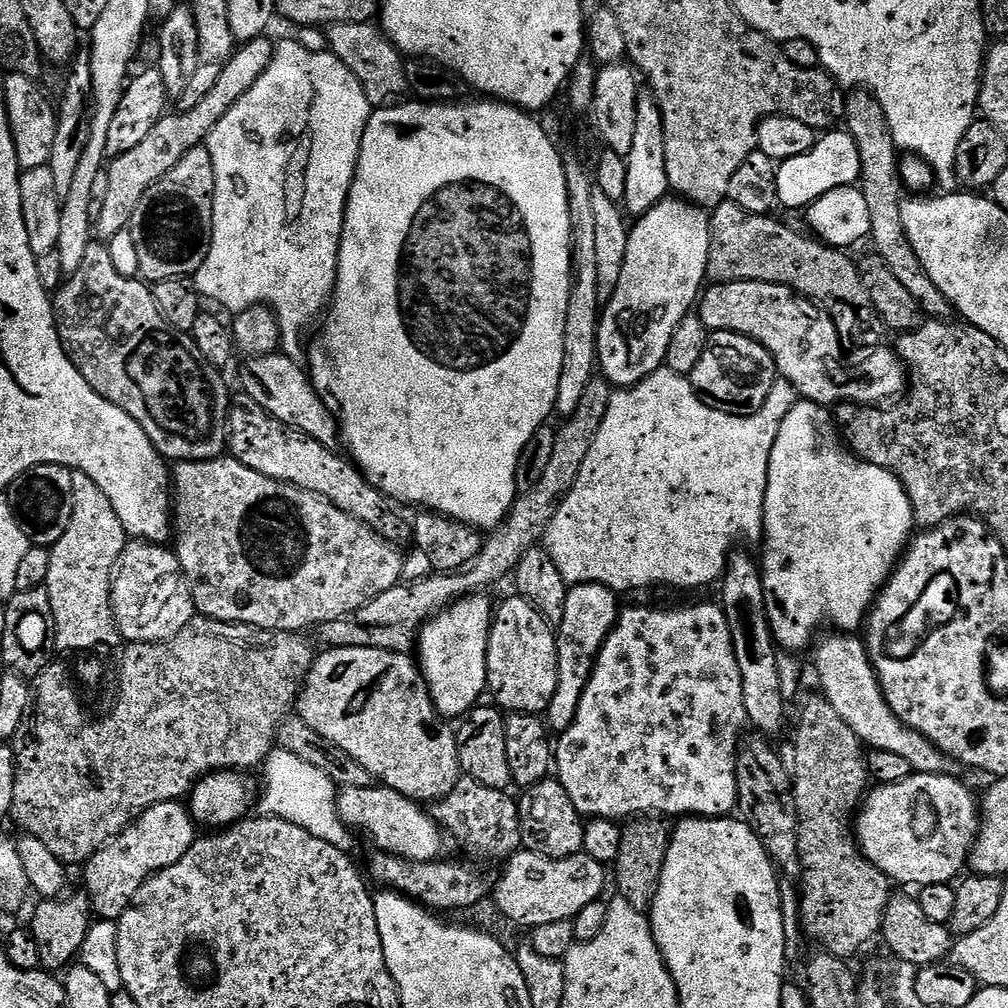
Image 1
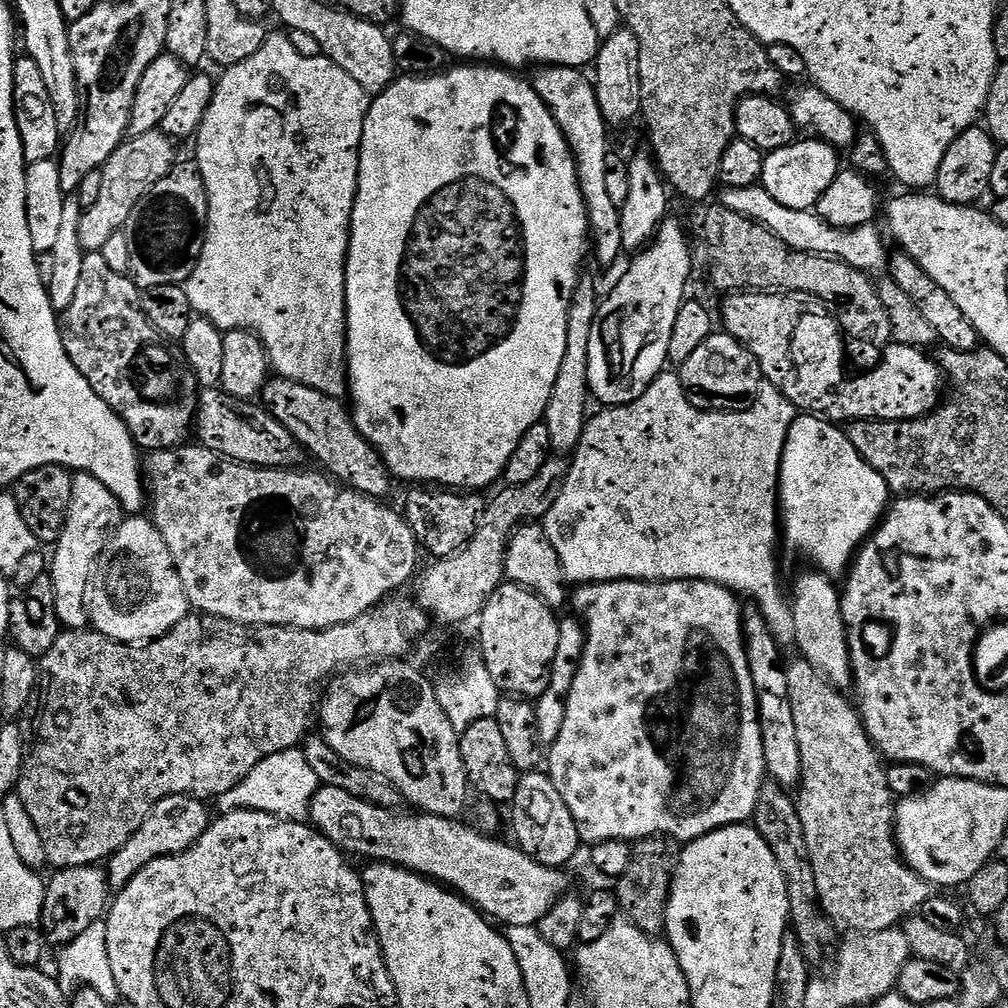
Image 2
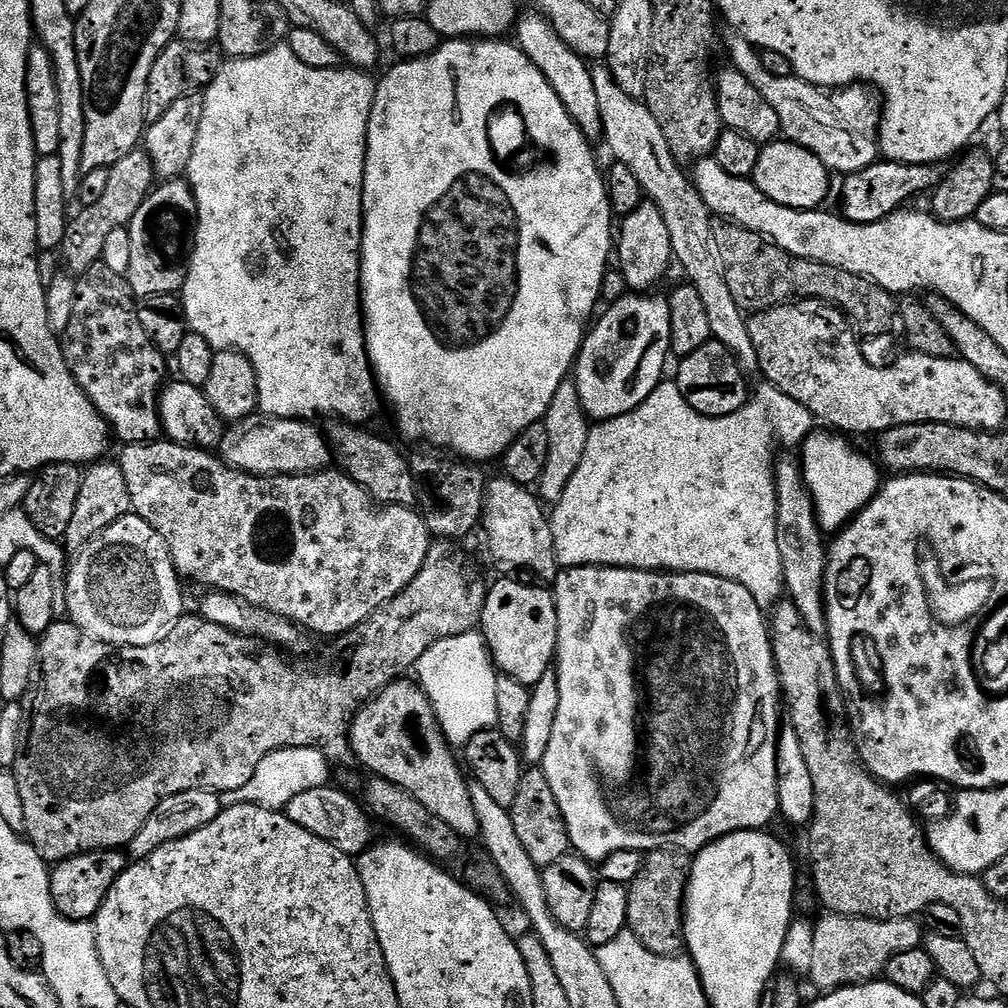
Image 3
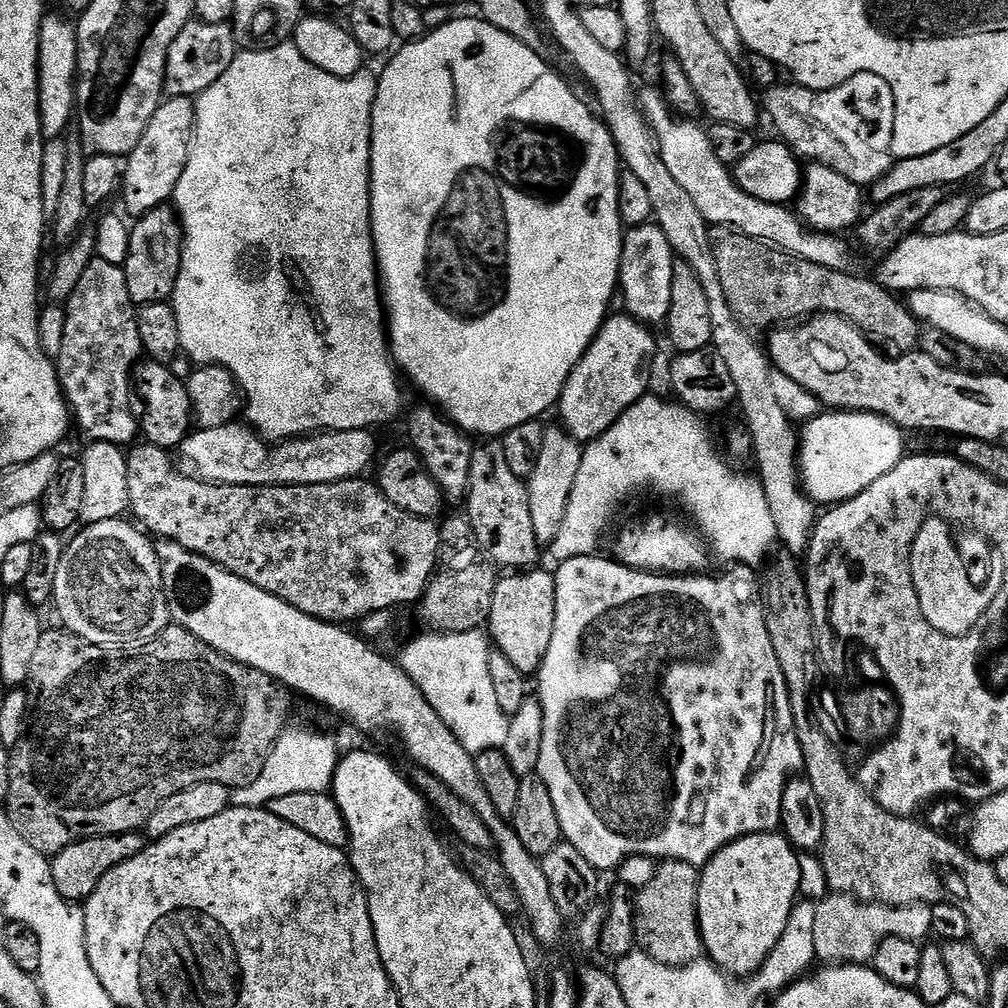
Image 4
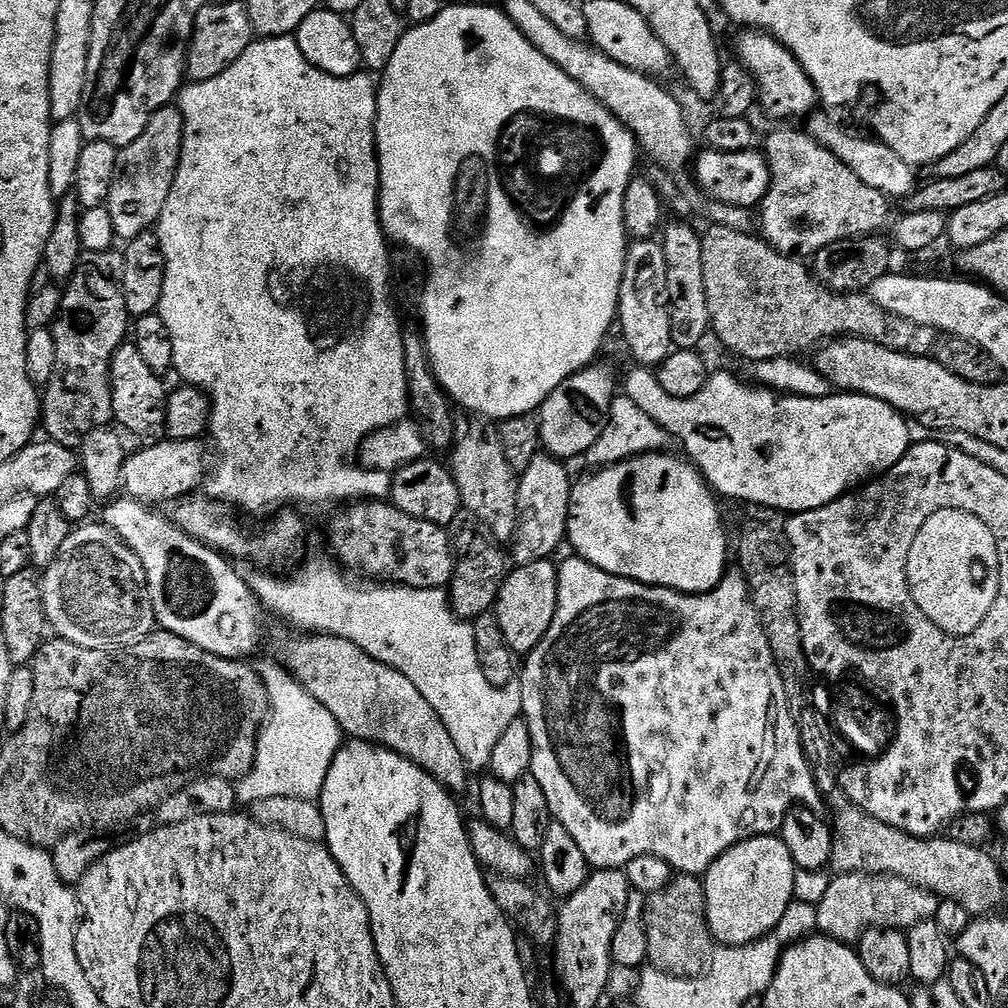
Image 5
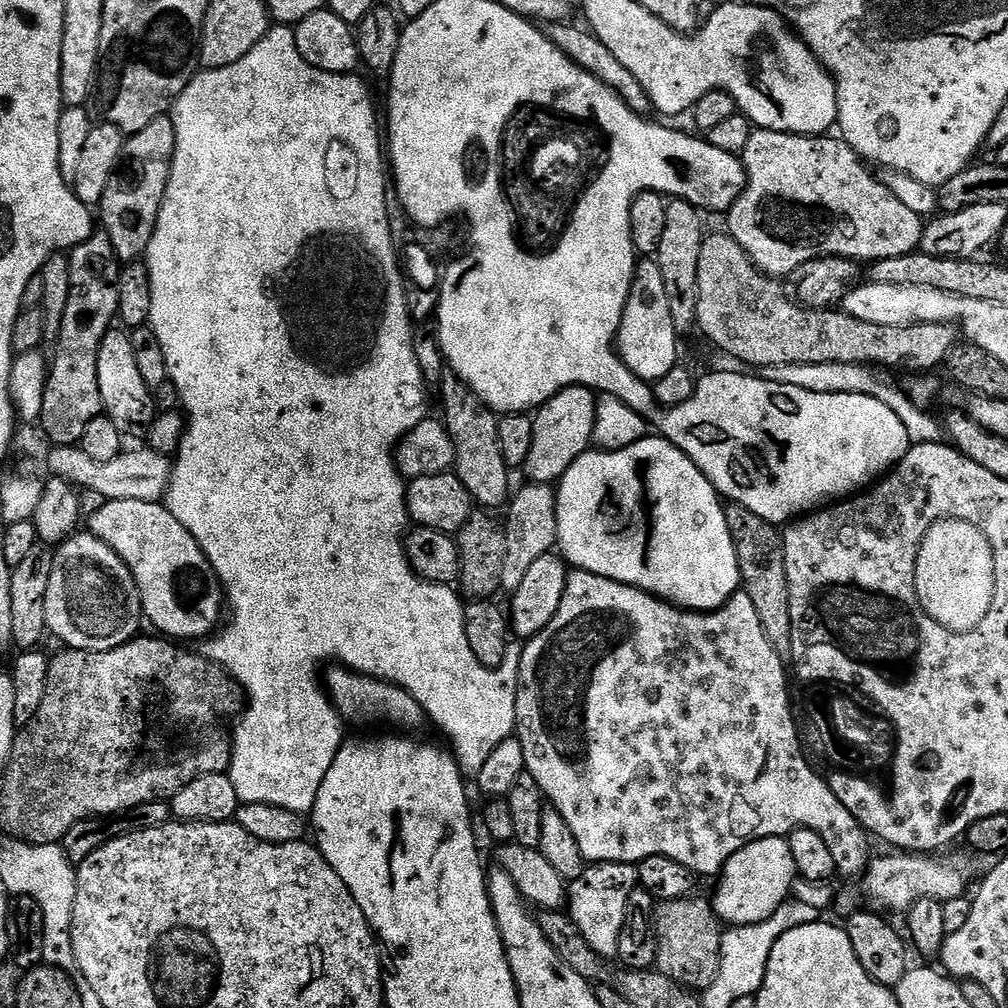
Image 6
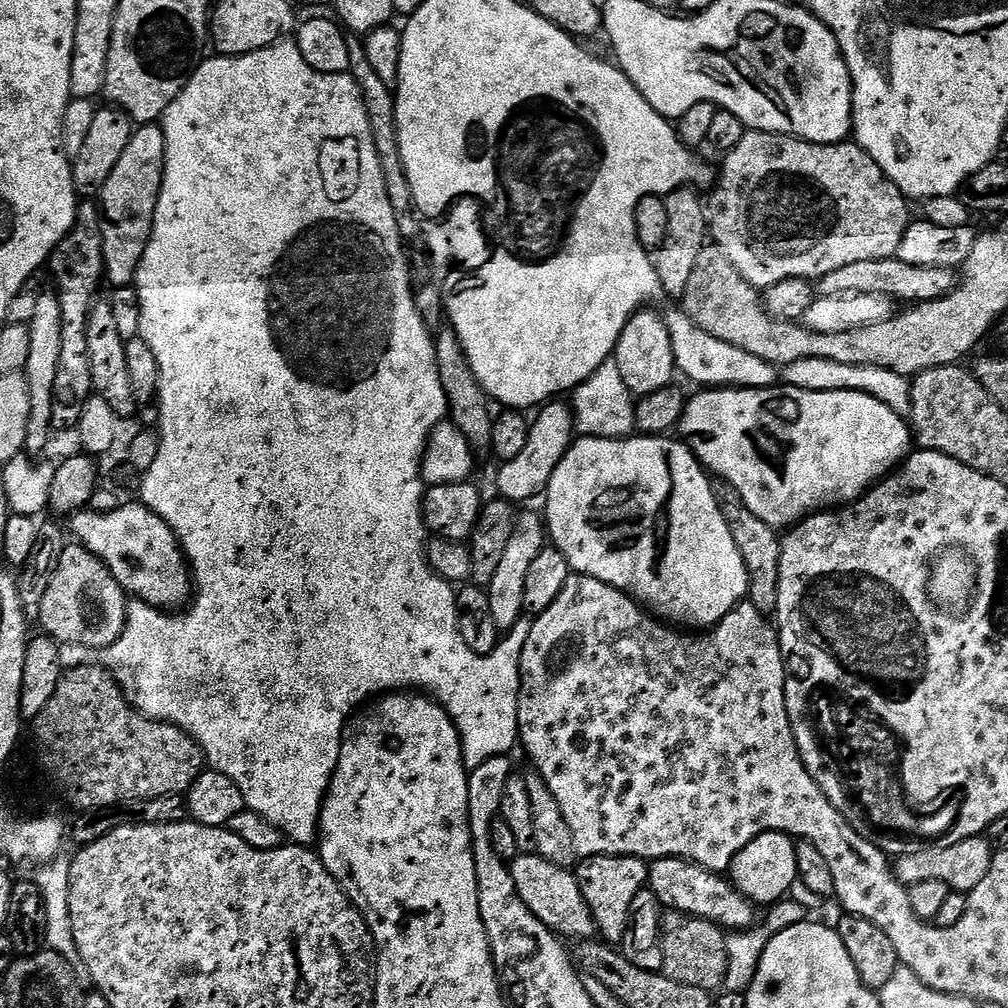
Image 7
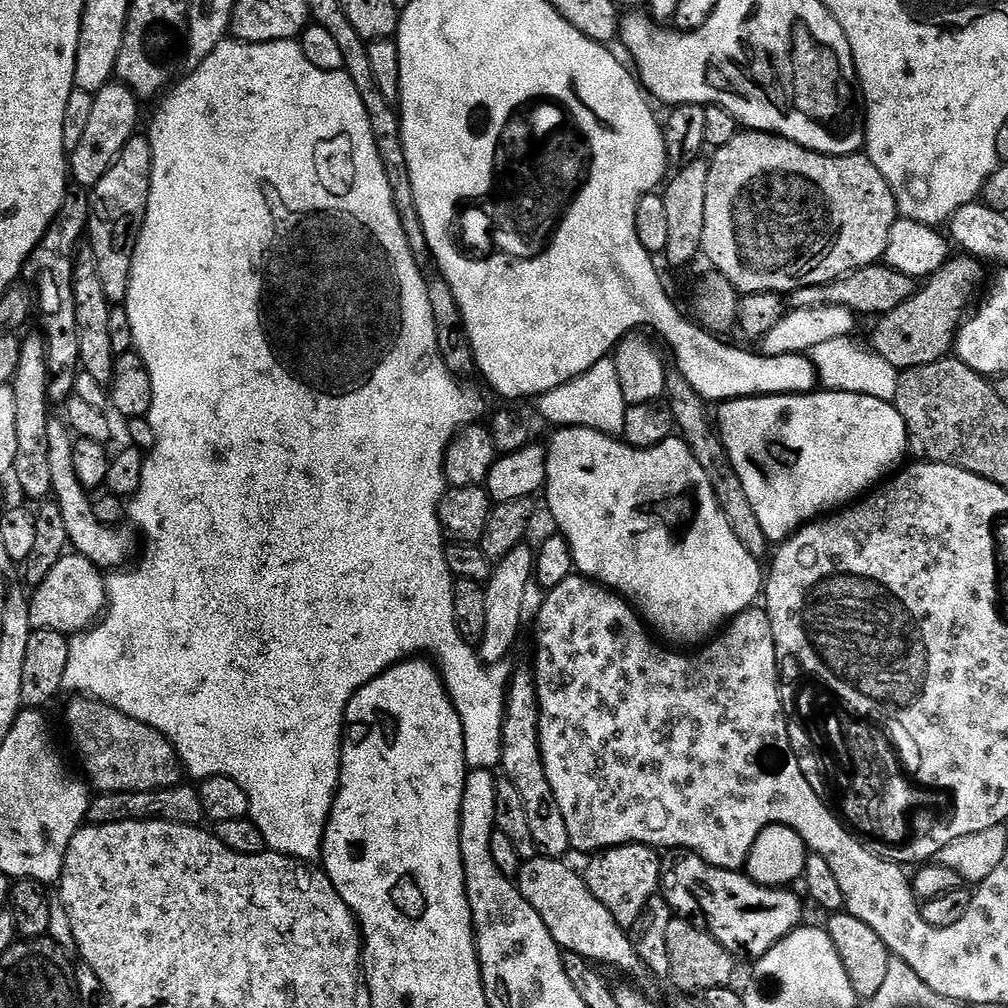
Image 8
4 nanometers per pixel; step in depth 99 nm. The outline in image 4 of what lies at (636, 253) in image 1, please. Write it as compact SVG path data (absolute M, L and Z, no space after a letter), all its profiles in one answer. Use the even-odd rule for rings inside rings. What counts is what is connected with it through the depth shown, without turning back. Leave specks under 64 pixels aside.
M627 314L609 315L584 357L574 366L560 392L559 423L575 439L587 442L598 438L634 402L646 395L648 388L648 363L656 356L653 329Z

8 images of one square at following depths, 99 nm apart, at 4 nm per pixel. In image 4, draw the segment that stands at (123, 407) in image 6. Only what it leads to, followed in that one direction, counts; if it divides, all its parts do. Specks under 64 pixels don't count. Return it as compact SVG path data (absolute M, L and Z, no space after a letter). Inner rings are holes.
M144 362L134 372L134 400L138 405L138 428L142 436L144 436L143 439L147 443L165 450L179 449L180 443L188 437L189 431L194 424L187 383L176 378L171 367L167 364Z

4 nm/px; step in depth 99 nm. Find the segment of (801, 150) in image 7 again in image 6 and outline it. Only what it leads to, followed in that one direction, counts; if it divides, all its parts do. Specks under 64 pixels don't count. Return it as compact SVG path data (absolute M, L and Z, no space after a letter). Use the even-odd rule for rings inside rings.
M756 128L752 133L750 142L746 142L746 150L742 154L742 159L744 169L748 175L748 181L742 190L742 194L734 202L734 206L728 209L726 213L726 219L728 219L726 232L727 235L735 238L743 246L745 252L752 257L755 264L767 276L787 278L791 272L798 270L798 266L802 266L802 262L817 260L820 256L841 256L847 260L871 262L873 260L881 260L882 258L898 258L902 254L910 254L919 249L920 239L924 233L925 221L918 214L914 214L914 210L907 208L906 202L898 202L898 198L894 198L894 194L890 194L890 190L879 175L872 176L871 170L873 171L873 169L865 163L860 155L843 138L837 138L832 134L799 136L789 132L775 132L765 128Z

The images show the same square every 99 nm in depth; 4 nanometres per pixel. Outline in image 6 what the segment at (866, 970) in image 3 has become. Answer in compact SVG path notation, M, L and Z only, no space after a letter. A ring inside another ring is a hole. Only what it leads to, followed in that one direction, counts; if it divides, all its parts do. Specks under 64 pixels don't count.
M892 854L869 859L868 867L862 873L864 892L880 910L889 908L892 912L907 913L914 902L929 896L941 902L965 895L972 880L972 868L964 856L948 854Z

